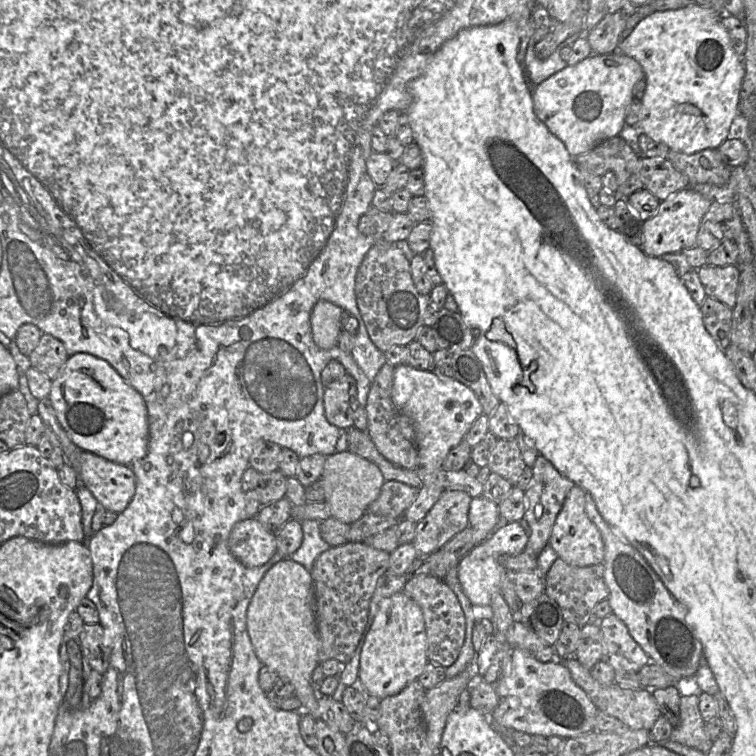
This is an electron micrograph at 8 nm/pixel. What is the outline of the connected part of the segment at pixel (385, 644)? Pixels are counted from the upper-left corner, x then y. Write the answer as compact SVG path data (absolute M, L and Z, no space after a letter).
M402 591L384 598L373 619L360 654L358 677L363 691L366 695L376 696L380 700L395 695L412 681L418 680L428 661L425 621L420 606Z

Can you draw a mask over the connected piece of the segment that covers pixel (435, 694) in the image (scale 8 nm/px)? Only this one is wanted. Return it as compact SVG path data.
M474 657L464 671L426 690L421 707L427 724L428 743L433 751L440 747L447 717L455 709L459 694L478 673L477 658Z

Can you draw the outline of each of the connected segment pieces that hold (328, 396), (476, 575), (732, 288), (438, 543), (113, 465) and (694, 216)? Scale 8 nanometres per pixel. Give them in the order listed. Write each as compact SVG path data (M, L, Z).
M346 373L325 386L324 408L327 420L340 430L354 427L355 410L359 406L356 380Z
M502 522L490 536L475 546L458 564L459 583L473 605L489 606L492 597L501 593L501 585L506 570L501 565L501 556L517 555L526 549L529 537L519 522Z
M737 264L723 267L706 265L697 272L707 296L731 309L735 307L740 285L740 268Z
M445 489L426 516L417 523L416 535L411 542L418 557L425 557L443 547L452 537L469 526L472 497L462 490Z
M83 451L79 486L85 486L93 494L99 507L119 514L135 495L136 475L132 466Z
M683 188L660 202L654 217L643 223L643 243L640 248L647 256L661 257L669 253L696 246L696 238L702 218L712 201L691 188Z

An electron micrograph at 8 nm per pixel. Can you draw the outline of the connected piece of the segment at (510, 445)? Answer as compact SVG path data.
M517 438L499 439L490 451L488 467L515 486L526 468Z

